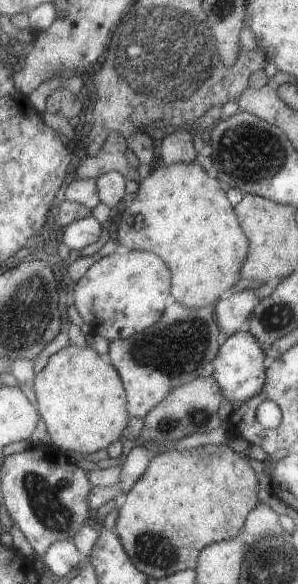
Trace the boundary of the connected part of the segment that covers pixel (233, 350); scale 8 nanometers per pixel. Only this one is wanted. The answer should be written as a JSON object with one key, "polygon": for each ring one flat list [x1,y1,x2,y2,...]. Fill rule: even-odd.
{"polygon":[[235,332,218,347,217,355,212,359,207,370,215,378,223,398,229,402,244,402,256,396,263,387,265,358,262,347,251,332]]}

